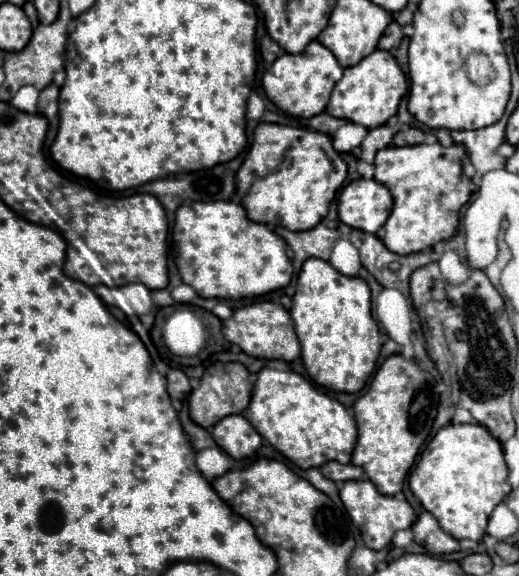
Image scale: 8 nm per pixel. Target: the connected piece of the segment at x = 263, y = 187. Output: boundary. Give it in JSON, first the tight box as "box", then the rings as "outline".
{"box":[236,122,346,232],"outline":[[[260,122],[254,130],[254,142],[250,146],[250,152],[236,172],[236,194],[240,196],[240,204],[246,208],[250,220],[268,226],[284,226],[288,230],[298,232],[314,228],[328,214],[328,206],[334,200],[336,190],[342,186],[344,180],[346,180],[346,162],[332,148],[330,136],[310,128]]]}

